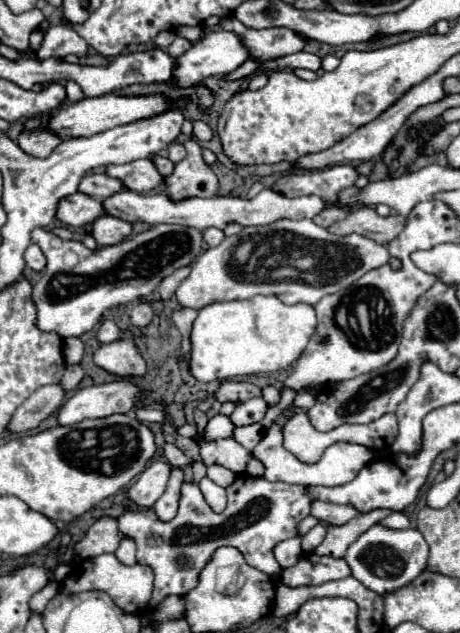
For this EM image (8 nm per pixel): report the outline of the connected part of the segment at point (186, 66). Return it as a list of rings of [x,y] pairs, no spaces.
[[[217,28],[213,32],[207,32],[197,44],[193,44],[189,48],[189,52],[185,52],[185,56],[177,58],[177,72],[173,72],[173,80],[179,86],[191,86],[207,76],[221,76],[221,74],[231,72],[233,68],[241,66],[247,58],[249,58],[249,50],[243,44],[241,36],[235,32],[227,32],[227,30]]]

